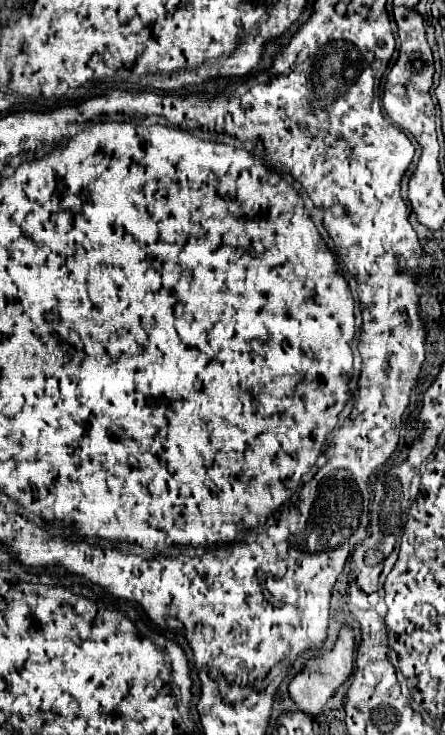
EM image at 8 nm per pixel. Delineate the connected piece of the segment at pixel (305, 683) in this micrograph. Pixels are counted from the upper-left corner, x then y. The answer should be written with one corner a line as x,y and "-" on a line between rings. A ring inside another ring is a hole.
343,625
341,631
339,631
339,639
337,639
335,647
333,647
329,653
321,655
319,659
311,659
311,661
305,665
303,673
299,673
299,675
289,683
289,695
291,695
291,699
295,701
295,705
297,705
303,713
307,713
309,717
319,717
319,715
325,711
329,699
335,697
337,689
339,689
339,687
351,677
351,673
353,673
353,653
355,653
353,631
351,631
349,625

